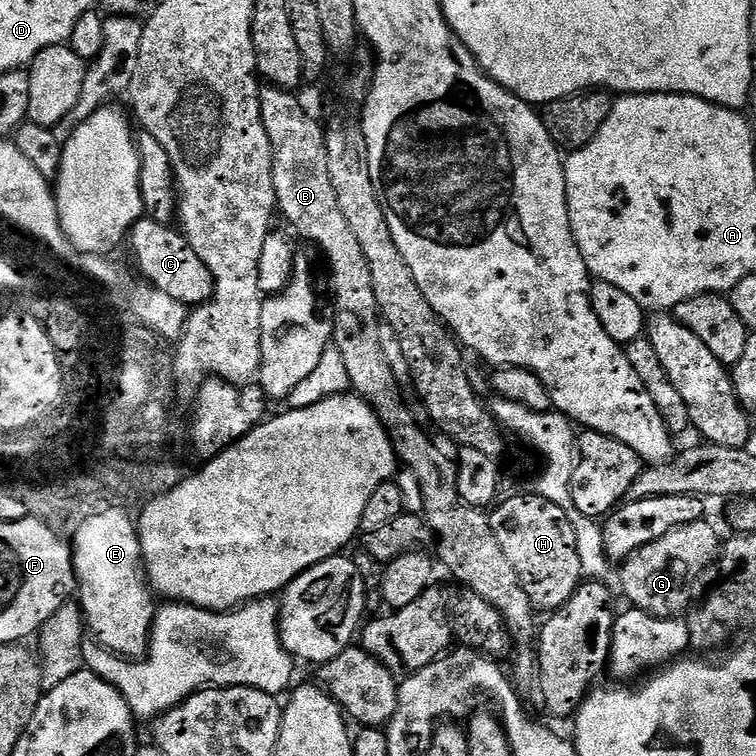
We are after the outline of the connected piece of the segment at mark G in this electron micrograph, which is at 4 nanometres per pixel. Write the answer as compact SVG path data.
M703 519L678 526L623 561L620 584L633 607L654 616L679 617L705 595L704 574L719 559L722 547L722 536L708 523Z

